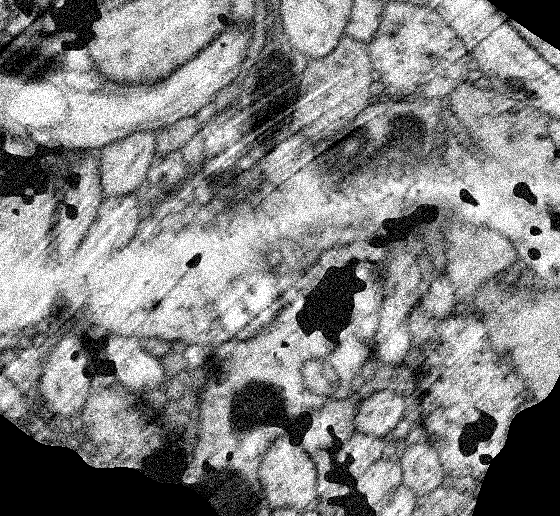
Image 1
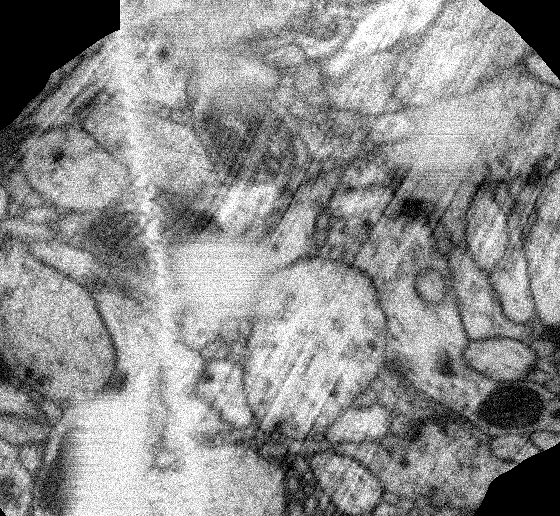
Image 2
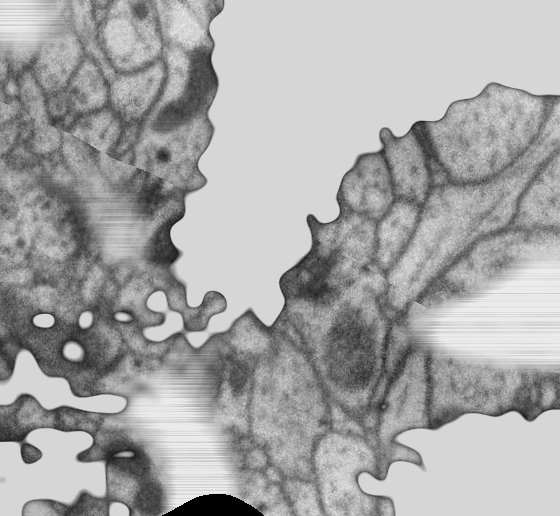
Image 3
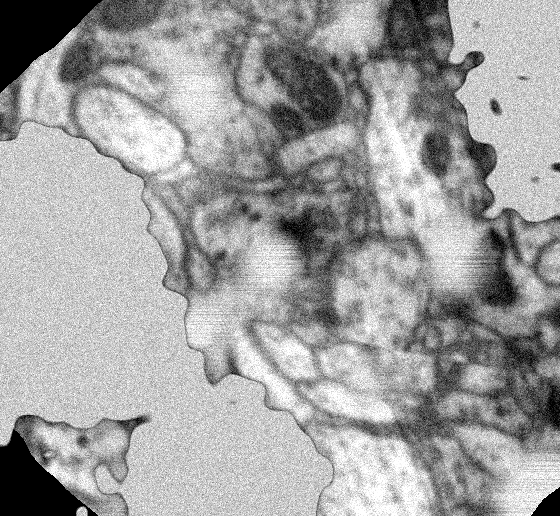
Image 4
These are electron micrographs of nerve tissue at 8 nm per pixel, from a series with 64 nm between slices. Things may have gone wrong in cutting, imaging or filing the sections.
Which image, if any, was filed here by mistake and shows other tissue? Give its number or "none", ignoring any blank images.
none

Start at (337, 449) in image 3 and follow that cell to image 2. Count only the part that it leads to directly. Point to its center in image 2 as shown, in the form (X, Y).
(63, 162)

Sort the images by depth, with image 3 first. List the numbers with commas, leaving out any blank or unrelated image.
3, 4, 1, 2

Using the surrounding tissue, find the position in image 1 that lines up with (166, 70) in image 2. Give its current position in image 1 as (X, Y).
(420, 68)

